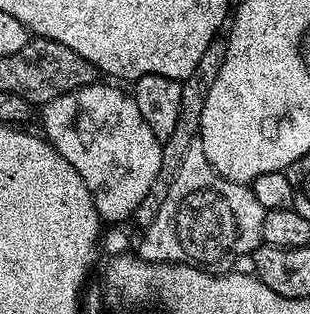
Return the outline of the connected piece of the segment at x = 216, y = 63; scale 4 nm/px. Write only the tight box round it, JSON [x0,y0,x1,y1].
[132,37,225,229]

